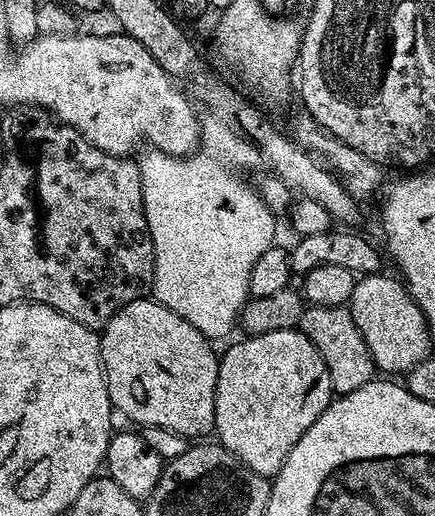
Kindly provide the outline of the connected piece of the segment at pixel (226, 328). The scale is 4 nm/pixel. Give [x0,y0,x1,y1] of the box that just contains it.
[139,128,278,339]

